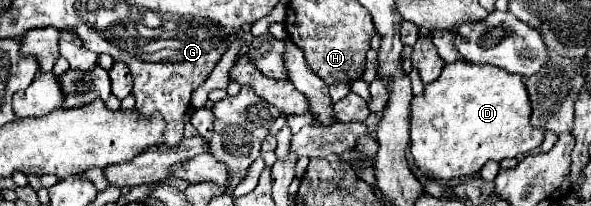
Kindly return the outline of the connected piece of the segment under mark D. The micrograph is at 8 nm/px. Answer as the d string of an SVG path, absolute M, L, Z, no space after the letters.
M465 61L447 63L439 79L425 85L423 95L411 99L411 155L417 169L429 179L449 181L479 173L487 161L501 161L517 153L533 151L543 141L543 131L529 125L529 95L519 75L491 65L473 65Z

